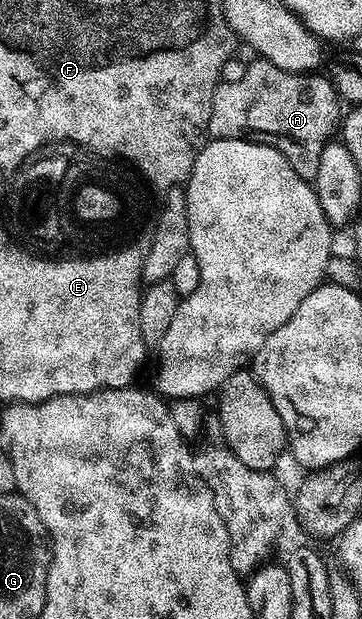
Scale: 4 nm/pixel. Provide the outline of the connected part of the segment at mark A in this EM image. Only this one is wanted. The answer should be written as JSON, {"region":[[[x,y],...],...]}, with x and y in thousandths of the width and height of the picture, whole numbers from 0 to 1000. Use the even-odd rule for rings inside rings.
{"region":[[[696,97],[682,100],[682,111],[666,129],[649,134],[610,131],[586,145],[572,220],[605,225],[671,223],[682,218],[715,234],[765,241],[837,292],[870,294],[901,223],[917,218],[903,215],[917,215],[925,208],[931,213],[934,197],[945,189],[945,163],[928,142],[903,123],[804,118],[779,115],[779,108],[757,108],[757,102],[743,99]]]}

